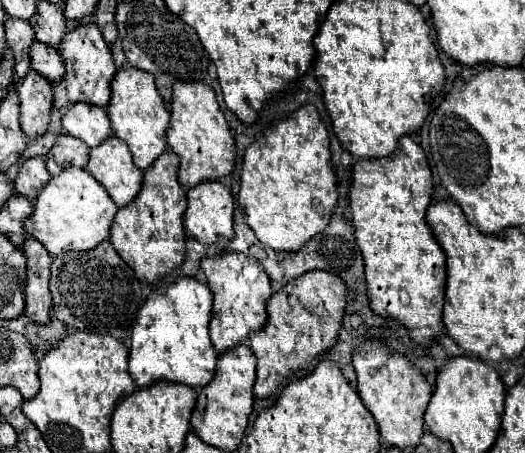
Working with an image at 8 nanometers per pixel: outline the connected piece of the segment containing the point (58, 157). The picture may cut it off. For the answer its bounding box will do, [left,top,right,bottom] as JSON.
[46,134,88,176]

